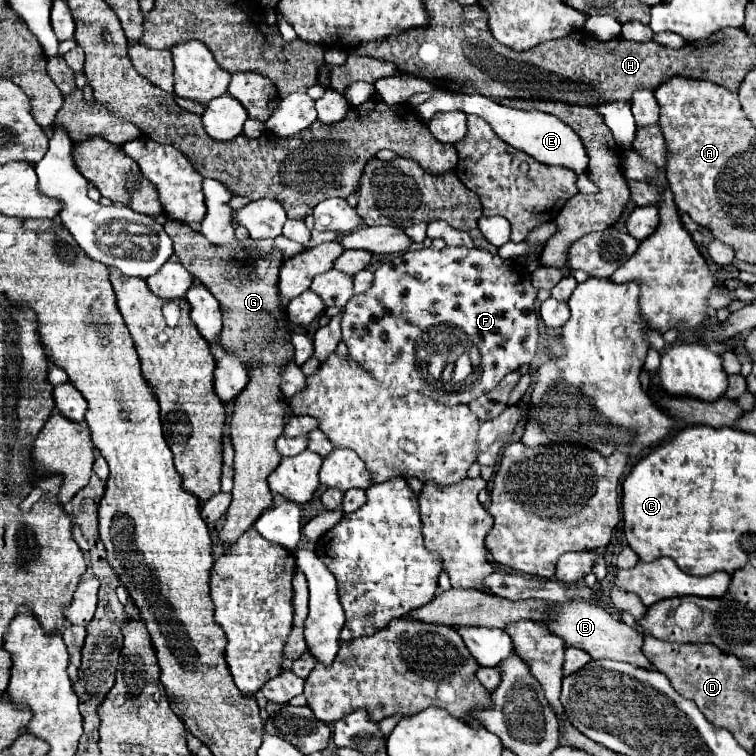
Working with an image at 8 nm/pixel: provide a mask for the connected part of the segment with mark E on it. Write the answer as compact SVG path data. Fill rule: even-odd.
M440 92L440 94L432 96L430 100L422 102L420 106L416 106L414 110L416 110L418 120L422 120L426 124L428 124L428 120L432 120L440 112L462 110L466 114L476 114L476 116L482 116L504 142L530 154L534 160L542 162L542 164L566 166L566 168L574 170L576 174L582 174L588 168L588 156L582 146L582 140L578 138L578 134L570 126L566 126L556 116L550 116L550 114L544 114L538 110L530 110L530 112L514 110L514 108L506 108L506 106L502 106L486 96L480 96L480 94L470 96L470 94L458 94L458 92Z

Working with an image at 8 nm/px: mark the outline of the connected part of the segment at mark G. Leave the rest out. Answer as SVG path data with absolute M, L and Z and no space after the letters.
M168 220L166 234L174 242L174 256L178 262L198 278L216 300L220 300L224 328L218 336L220 346L238 350L248 364L250 380L244 392L234 400L234 414L230 420L230 440L234 446L234 488L232 502L220 530L220 546L232 548L236 540L270 508L272 494L268 476L276 470L282 456L276 452L276 438L282 434L284 408L280 402L280 368L290 360L292 344L282 300L278 296L280 256L272 248L272 240L244 240L230 246L214 246L200 232L190 230L184 222Z

